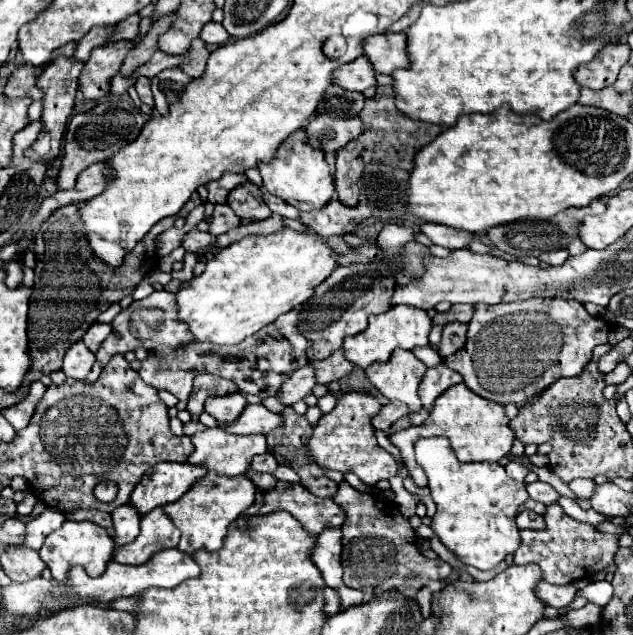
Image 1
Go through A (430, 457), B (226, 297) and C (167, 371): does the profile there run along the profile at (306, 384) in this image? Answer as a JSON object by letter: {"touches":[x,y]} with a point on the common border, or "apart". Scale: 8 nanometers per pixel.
{"A":"apart","B":"apart","C":{"touches":[290,376]}}

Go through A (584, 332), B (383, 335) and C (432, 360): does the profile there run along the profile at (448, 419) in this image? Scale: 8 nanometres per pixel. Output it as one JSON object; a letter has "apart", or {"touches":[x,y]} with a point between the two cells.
{"A":{"touches":[482,396]},"B":"apart","C":"apart"}

